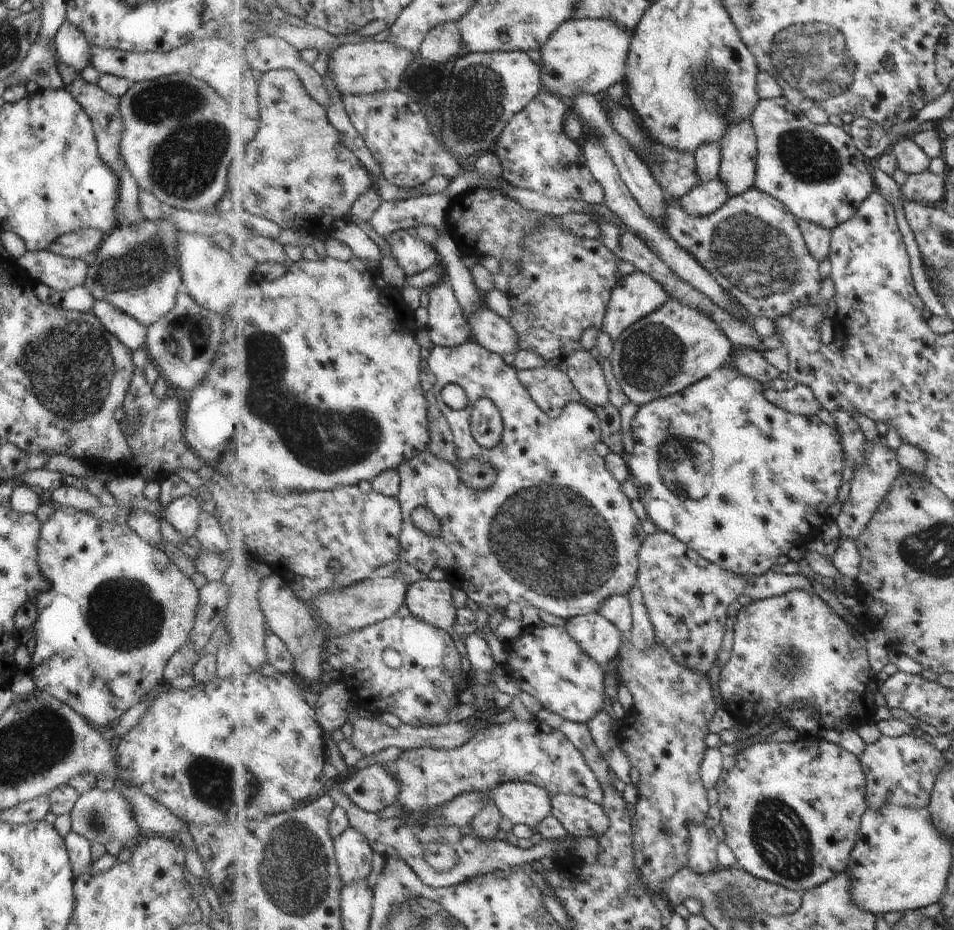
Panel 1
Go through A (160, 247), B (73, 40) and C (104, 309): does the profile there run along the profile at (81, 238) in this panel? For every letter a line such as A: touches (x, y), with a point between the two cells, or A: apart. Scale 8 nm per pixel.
A: touches (99, 243)
B: apart
C: apart

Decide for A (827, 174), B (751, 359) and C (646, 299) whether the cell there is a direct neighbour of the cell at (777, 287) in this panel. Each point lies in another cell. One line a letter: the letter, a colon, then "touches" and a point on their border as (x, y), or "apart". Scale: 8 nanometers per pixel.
A: touches (779, 201)
B: apart
C: apart

